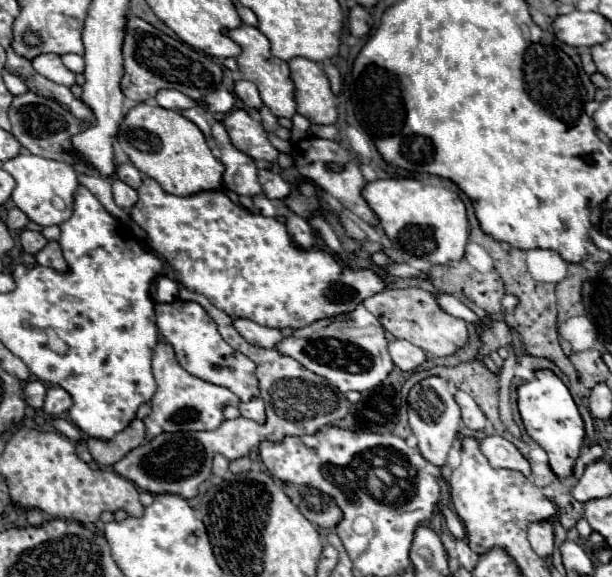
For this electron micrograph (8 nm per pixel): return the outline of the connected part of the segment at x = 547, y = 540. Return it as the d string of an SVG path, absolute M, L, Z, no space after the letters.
M538 521L528 527L528 541L540 557L552 557L554 553L554 527L550 521Z

